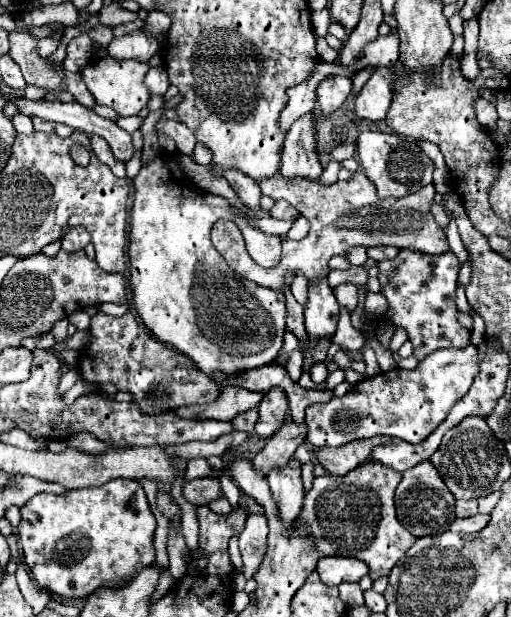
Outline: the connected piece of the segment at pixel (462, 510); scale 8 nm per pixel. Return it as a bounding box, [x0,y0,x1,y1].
[455,500,477,518]

